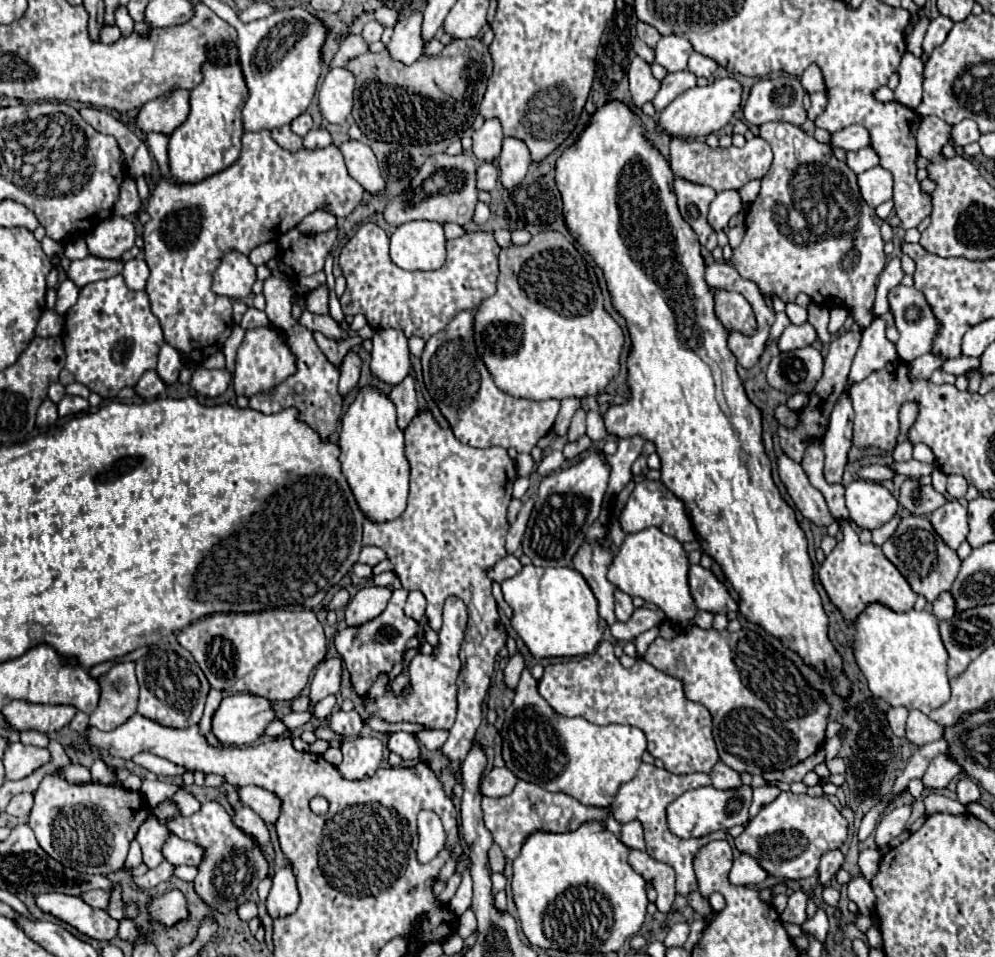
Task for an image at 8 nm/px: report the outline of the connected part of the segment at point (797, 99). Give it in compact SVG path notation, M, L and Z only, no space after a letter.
M779 75L769 79L759 79L747 97L743 107L745 121L751 125L763 125L769 121L787 121L791 125L801 125L807 119L803 109L805 89L801 81L793 75Z

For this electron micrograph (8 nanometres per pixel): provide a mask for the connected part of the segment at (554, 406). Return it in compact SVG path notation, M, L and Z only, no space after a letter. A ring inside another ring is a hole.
M475 311L459 313L445 329L435 333L425 343L421 355L423 381L441 409L441 415L449 421L453 435L471 447L515 447L517 453L531 453L537 441L551 431L555 417L559 413L559 401L527 401L515 399L503 393L487 373L479 353L475 353L471 317Z

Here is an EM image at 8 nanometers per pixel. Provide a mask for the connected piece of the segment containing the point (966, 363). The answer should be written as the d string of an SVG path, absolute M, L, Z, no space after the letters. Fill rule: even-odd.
M957 357L955 361L945 361L943 365L941 365L941 369L945 371L945 373L951 373L951 375L963 375L967 369L975 369L979 365L979 359L975 359L975 357Z

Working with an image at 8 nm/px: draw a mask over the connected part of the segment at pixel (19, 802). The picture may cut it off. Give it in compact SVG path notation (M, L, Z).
M19 793L9 801L5 811L15 817L27 817L31 807L33 807L33 793Z

